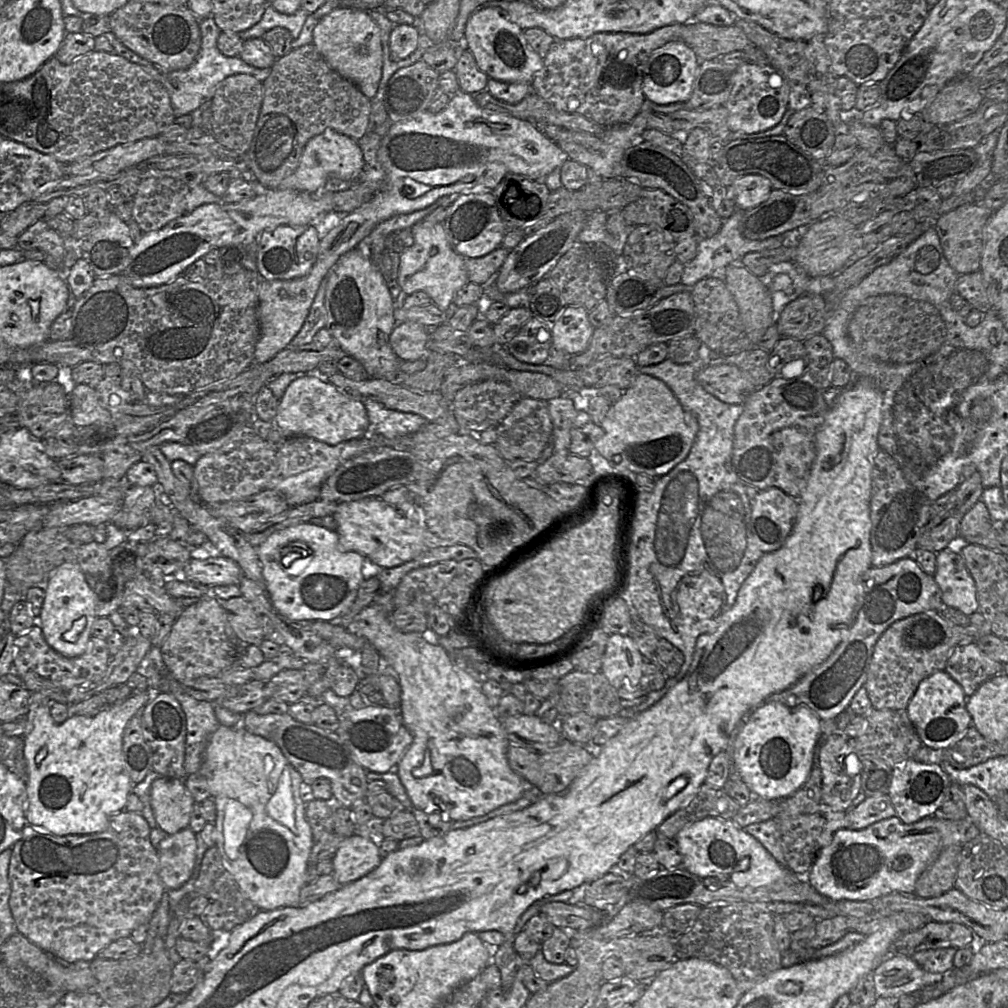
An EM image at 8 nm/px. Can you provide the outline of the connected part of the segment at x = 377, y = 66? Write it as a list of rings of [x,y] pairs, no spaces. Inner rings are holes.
[[[338,7],[323,16],[313,29],[313,41],[326,62],[342,77],[352,81],[372,99],[382,75],[382,45],[380,30],[365,10]]]

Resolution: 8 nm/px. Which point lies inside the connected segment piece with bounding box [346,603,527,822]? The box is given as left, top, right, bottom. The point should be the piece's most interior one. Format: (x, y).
(457, 761)

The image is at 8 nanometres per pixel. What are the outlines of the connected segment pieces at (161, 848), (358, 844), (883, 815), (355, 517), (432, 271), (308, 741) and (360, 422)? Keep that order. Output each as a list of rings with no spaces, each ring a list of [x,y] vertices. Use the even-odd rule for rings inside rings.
[[[190,828],[168,835],[158,846],[159,876],[166,890],[178,889],[191,877],[196,862],[196,833]]]
[[[360,834],[345,838],[331,859],[332,875],[341,885],[357,881],[382,861],[379,842]]]
[[[884,794],[865,798],[845,814],[845,828],[862,830],[873,823],[895,816],[895,810],[888,794]]]
[[[380,498],[339,503],[332,516],[337,524],[339,549],[356,551],[382,568],[397,567],[434,547],[456,545],[439,539],[427,527],[416,525]]]
[[[419,221],[412,227],[412,234],[413,244],[401,254],[399,285],[403,295],[424,291],[433,299],[434,305],[447,310],[456,292],[469,282],[465,258],[454,250],[443,223]]]
[[[254,710],[243,714],[241,726],[244,726],[250,733],[275,743],[290,764],[301,774],[303,782],[307,785],[311,785],[319,778],[328,779],[331,783],[332,797],[337,805],[352,808],[357,803],[366,800],[367,783],[369,782],[366,777],[367,771],[355,762],[348,748],[336,732],[324,730],[314,724],[304,724],[295,720],[288,713],[258,714]]]
[[[305,375],[291,382],[279,400],[274,427],[285,438],[304,435],[337,445],[367,435],[370,422],[362,402],[347,396],[327,380]]]

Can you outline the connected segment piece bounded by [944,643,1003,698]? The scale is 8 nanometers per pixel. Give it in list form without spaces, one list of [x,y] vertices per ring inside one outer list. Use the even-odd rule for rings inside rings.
[[[975,643],[960,645],[949,655],[944,672],[949,674],[963,689],[965,696],[970,697],[978,687],[991,677],[1002,673],[1003,664],[987,656]]]

